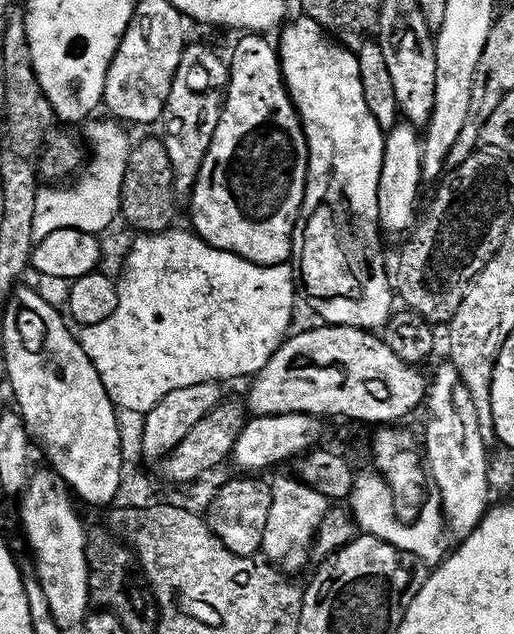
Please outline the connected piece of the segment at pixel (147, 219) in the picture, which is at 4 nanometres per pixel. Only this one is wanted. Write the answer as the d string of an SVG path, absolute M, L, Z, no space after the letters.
M160 138L149 139L142 147L138 146L130 157L129 168L126 171L125 184L122 187L121 215L137 233L164 233L174 226L177 219L177 204L179 198L173 183L171 161L167 149Z

